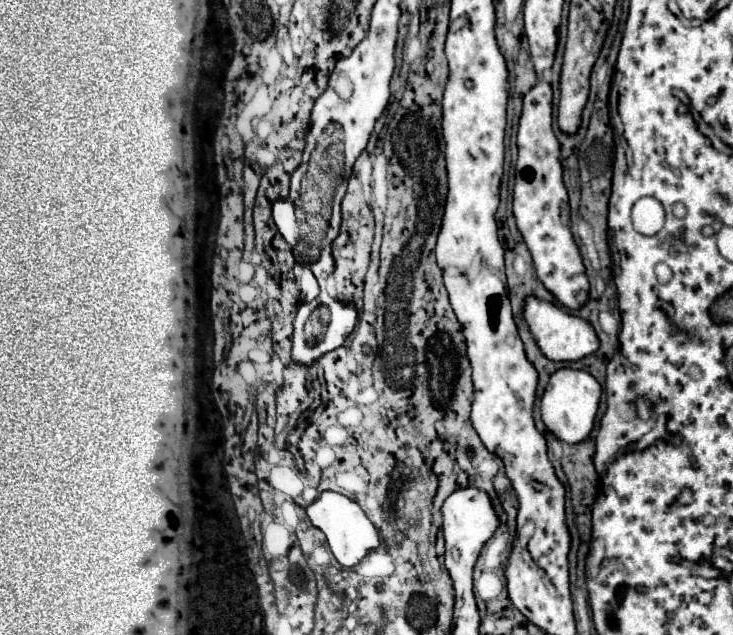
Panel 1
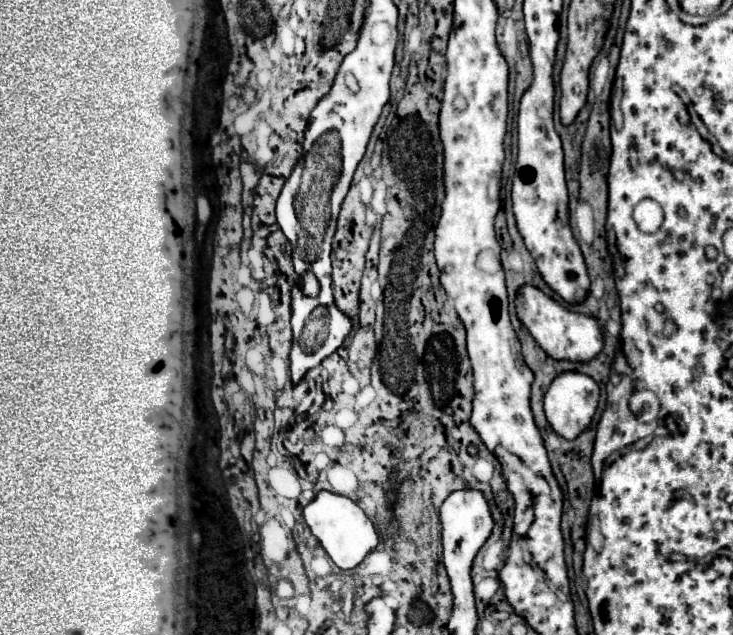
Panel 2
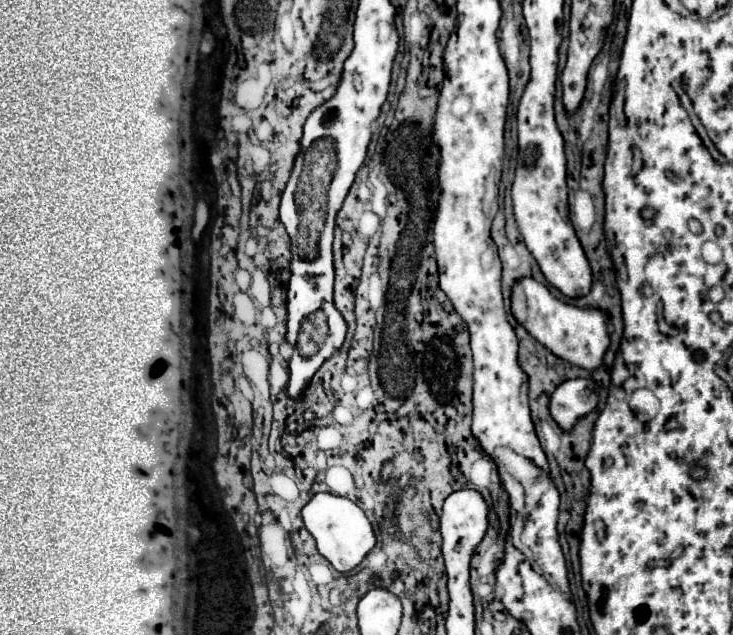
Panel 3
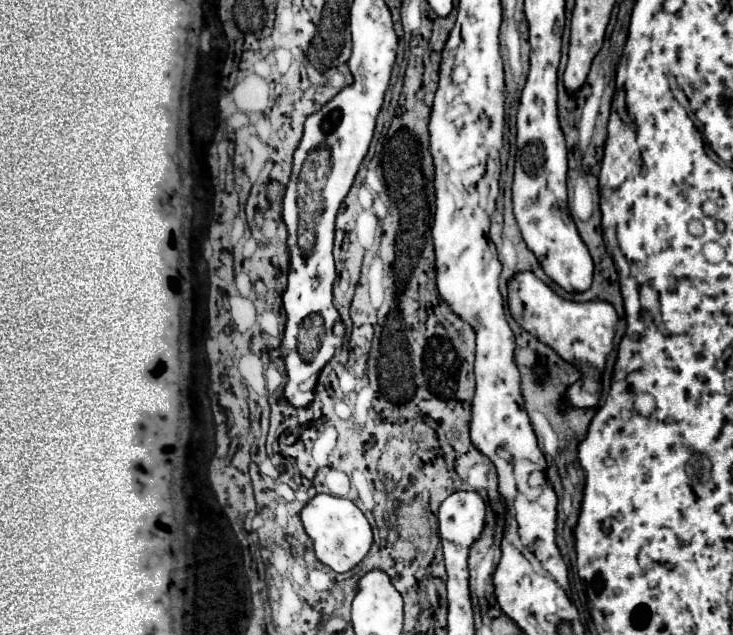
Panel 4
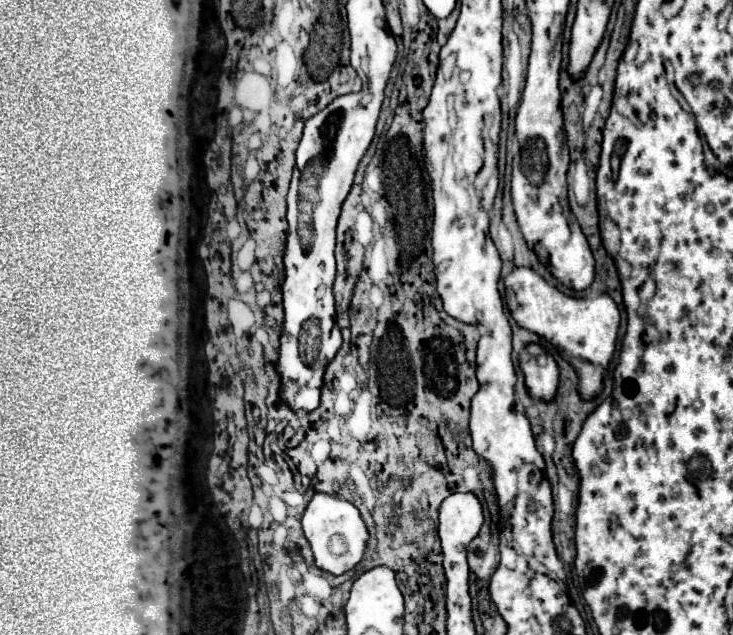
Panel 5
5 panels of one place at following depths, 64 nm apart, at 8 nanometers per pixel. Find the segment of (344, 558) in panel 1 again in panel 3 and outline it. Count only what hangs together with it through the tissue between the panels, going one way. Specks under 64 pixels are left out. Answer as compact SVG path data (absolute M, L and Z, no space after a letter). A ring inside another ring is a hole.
M318 492L312 496L312 500L302 508L302 518L308 528L308 532L314 536L318 544L318 552L338 570L338 572L350 572L356 568L364 556L374 548L376 536L372 530L370 520L362 512L358 504L344 496Z

